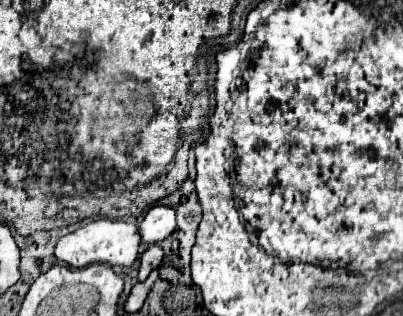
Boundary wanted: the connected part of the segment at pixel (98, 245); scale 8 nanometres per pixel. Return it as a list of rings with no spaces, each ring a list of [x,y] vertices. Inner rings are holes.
[[[93,220],[71,234],[65,234],[55,244],[55,258],[73,268],[83,268],[93,262],[111,266],[131,266],[139,256],[141,238],[137,238],[137,226],[123,220]]]

